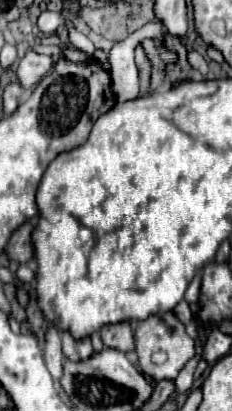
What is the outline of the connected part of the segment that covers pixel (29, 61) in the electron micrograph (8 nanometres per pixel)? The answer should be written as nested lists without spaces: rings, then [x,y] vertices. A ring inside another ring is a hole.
[[[28,51],[24,59],[20,61],[16,75],[24,89],[32,89],[40,83],[40,79],[52,69],[52,59],[48,55],[38,55],[34,51]]]

